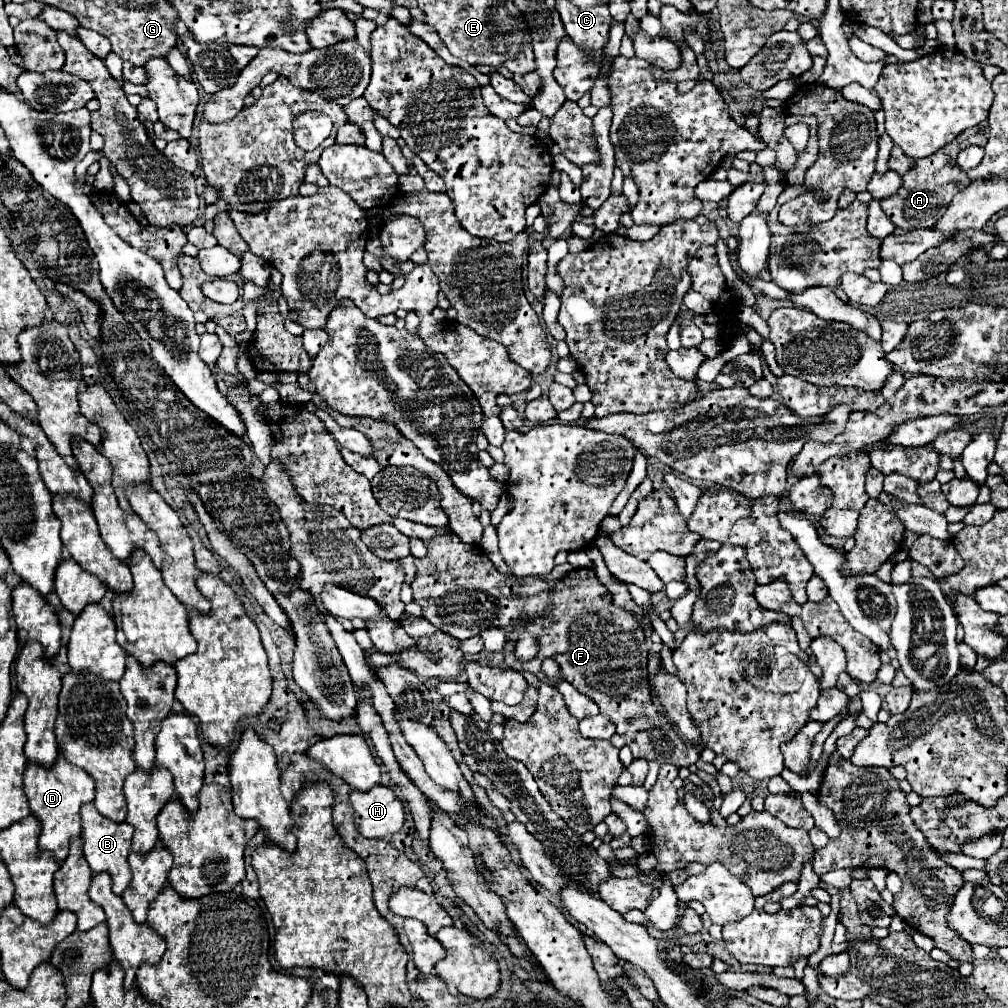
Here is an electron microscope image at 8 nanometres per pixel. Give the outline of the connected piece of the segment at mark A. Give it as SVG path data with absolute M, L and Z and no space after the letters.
M984 121L982 125L976 125L972 129L966 129L964 133L960 133L960 137L952 139L948 145L940 147L936 153L932 153L932 157L924 157L924 159L912 159L908 157L900 147L894 147L890 151L890 158L888 162L888 169L896 171L902 177L902 185L900 189L886 197L882 203L882 211L890 217L890 221L900 227L900 229L924 229L924 227L932 227L936 225L936 221L944 215L944 211L948 209L952 197L968 187L968 177L962 169L958 169L958 181L950 181L950 183L944 183L944 185L938 185L936 181L936 173L944 167L954 167L956 165L956 157L962 149L970 147L972 143L976 143L978 147L984 147L986 141L988 141L988 121Z

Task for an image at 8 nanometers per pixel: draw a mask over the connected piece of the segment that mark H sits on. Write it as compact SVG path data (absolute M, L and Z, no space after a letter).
M376 785L370 791L352 791L350 801L356 809L356 827L364 837L382 839L404 825L404 805L390 787Z

